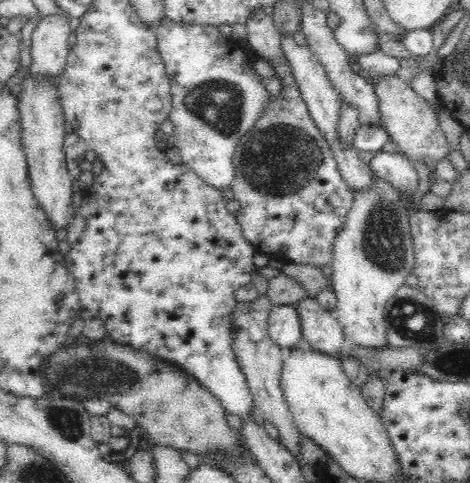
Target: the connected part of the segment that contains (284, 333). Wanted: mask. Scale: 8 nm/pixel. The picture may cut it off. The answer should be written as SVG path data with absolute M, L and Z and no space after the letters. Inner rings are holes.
M274 305L268 318L267 332L273 343L284 349L299 345L303 331L296 306Z

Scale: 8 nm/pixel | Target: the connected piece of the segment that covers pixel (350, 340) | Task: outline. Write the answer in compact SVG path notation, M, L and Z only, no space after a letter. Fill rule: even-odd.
M372 171L372 182L364 190L352 189L352 208L344 216L344 224L334 236L332 242L332 258L330 258L331 278L330 287L336 294L337 306L332 310L337 322L344 329L345 341L351 346L368 349L382 349L387 346L387 328L385 327L387 302L394 298L405 280L413 274L415 267L415 248L411 226L409 225L409 211L401 201L400 193L383 178Z

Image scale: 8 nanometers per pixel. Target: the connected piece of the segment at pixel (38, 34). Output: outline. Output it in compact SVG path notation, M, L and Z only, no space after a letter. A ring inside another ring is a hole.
M63 14L42 15L31 34L31 76L58 80L67 62L71 17Z

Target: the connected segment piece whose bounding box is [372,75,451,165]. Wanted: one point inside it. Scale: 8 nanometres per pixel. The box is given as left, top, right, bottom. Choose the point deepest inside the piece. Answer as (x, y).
(410, 122)

